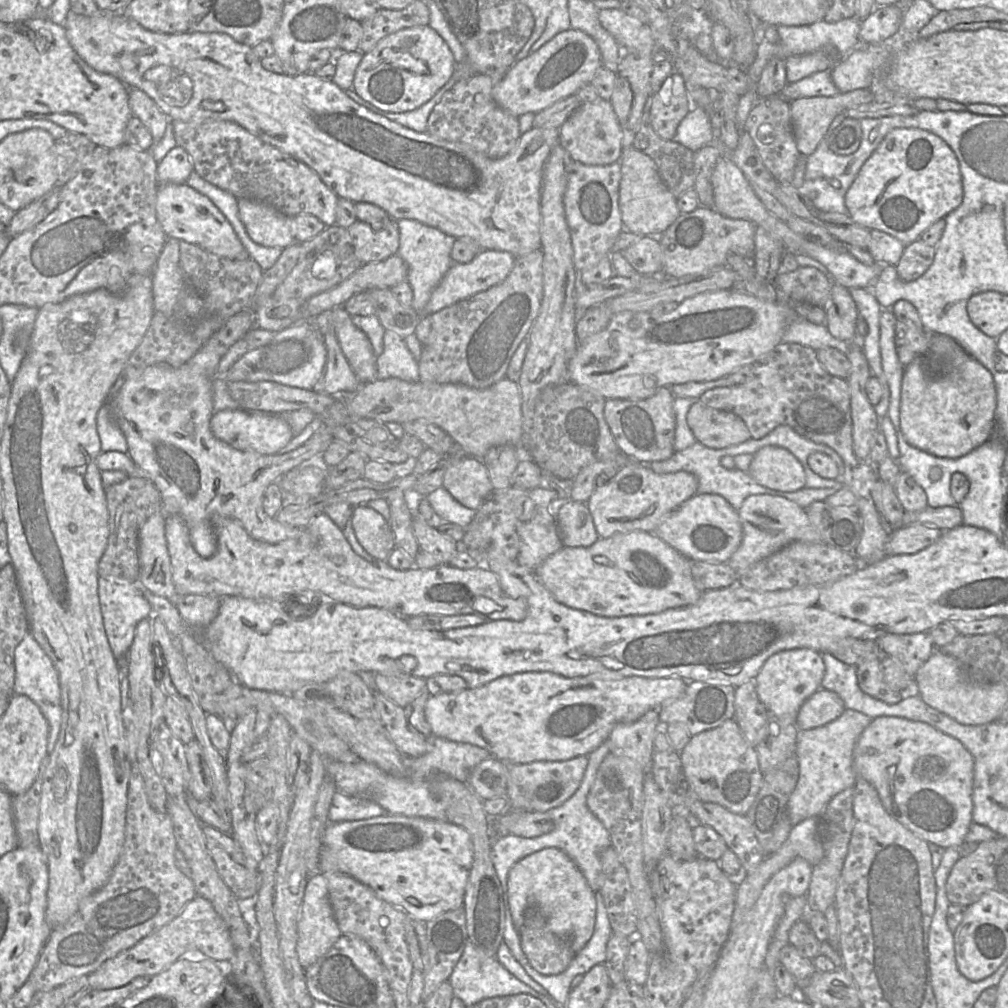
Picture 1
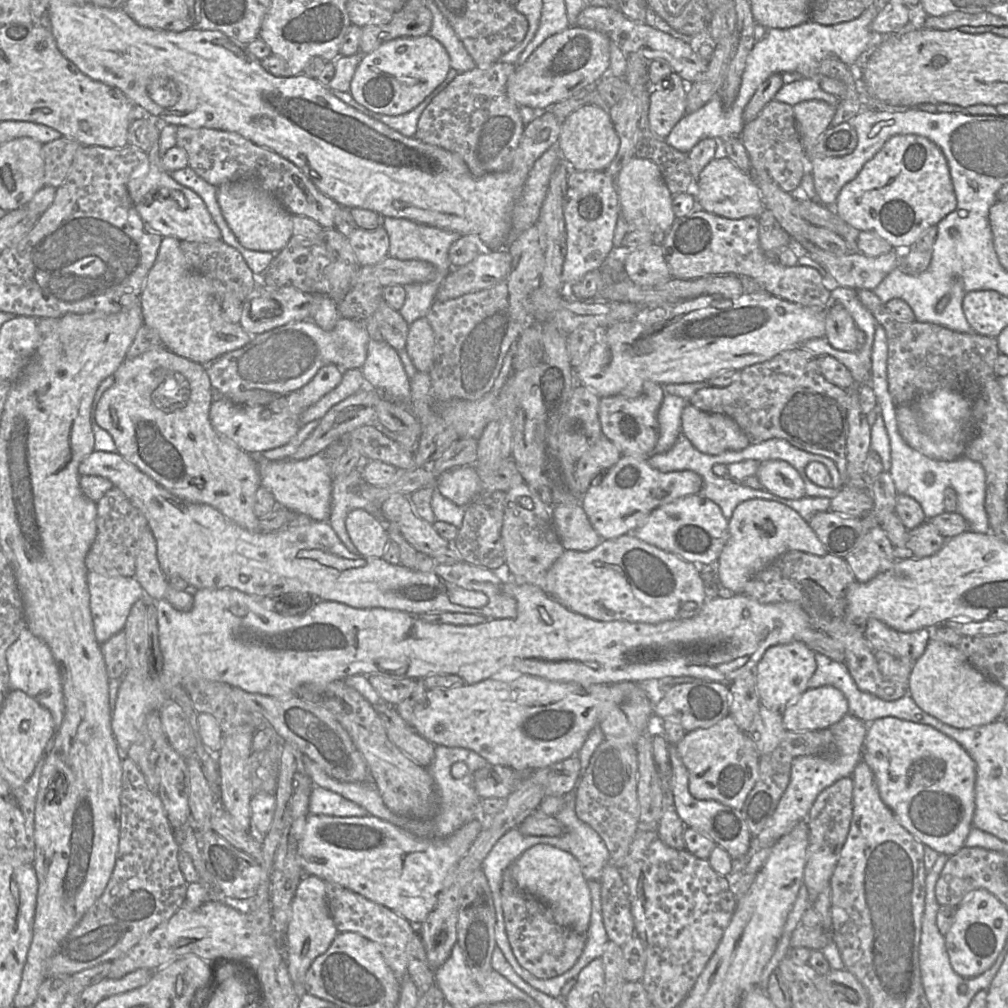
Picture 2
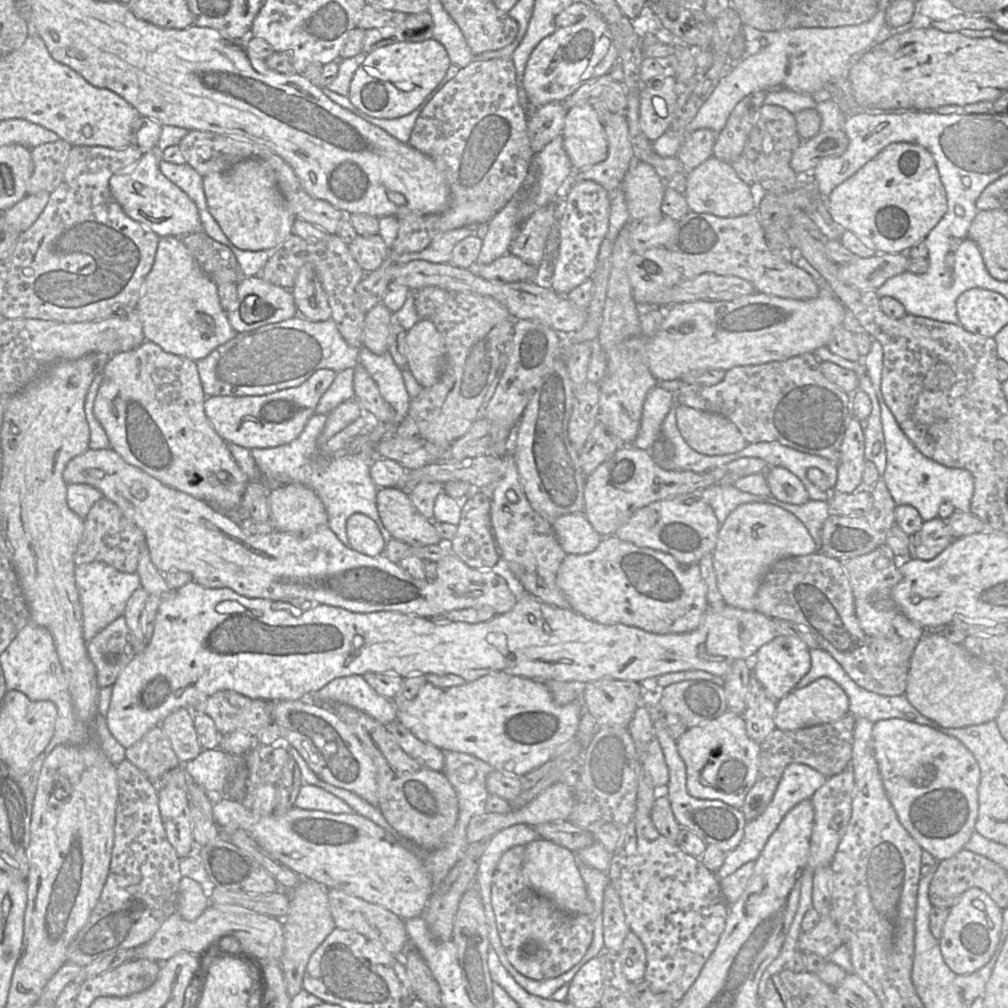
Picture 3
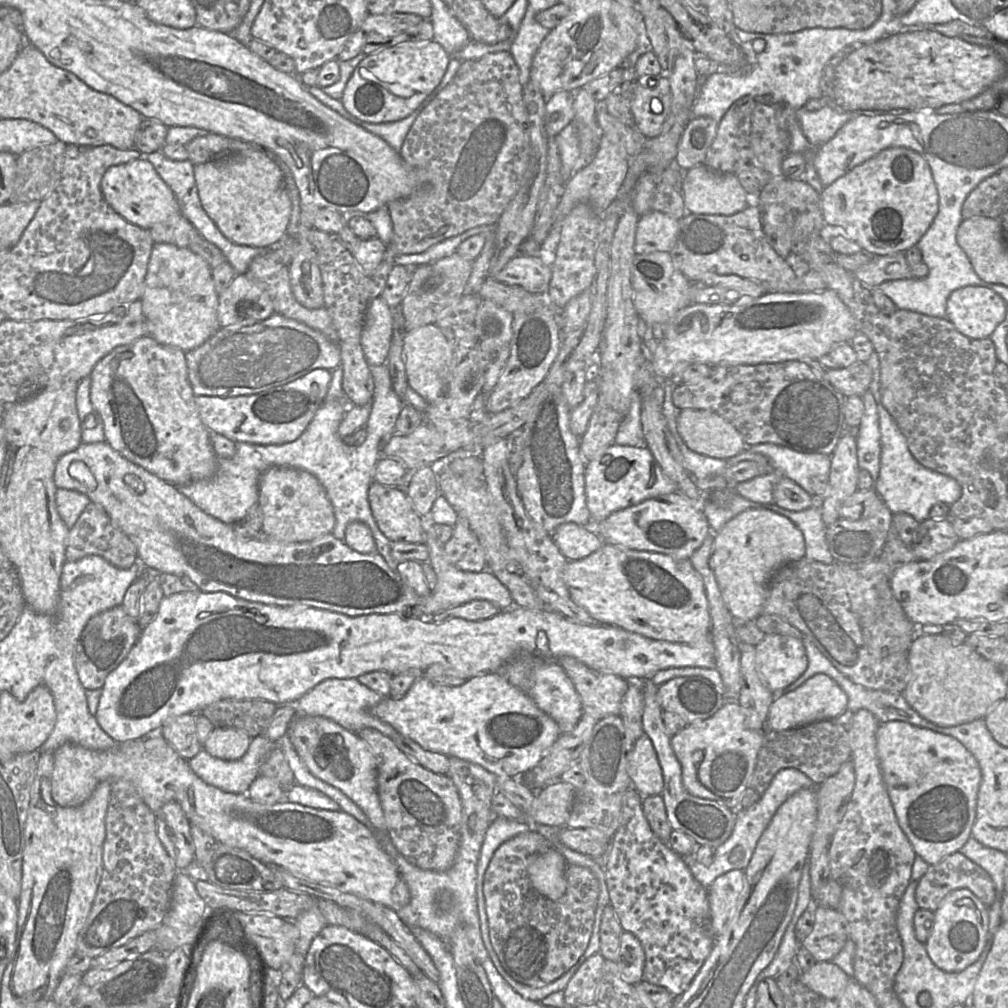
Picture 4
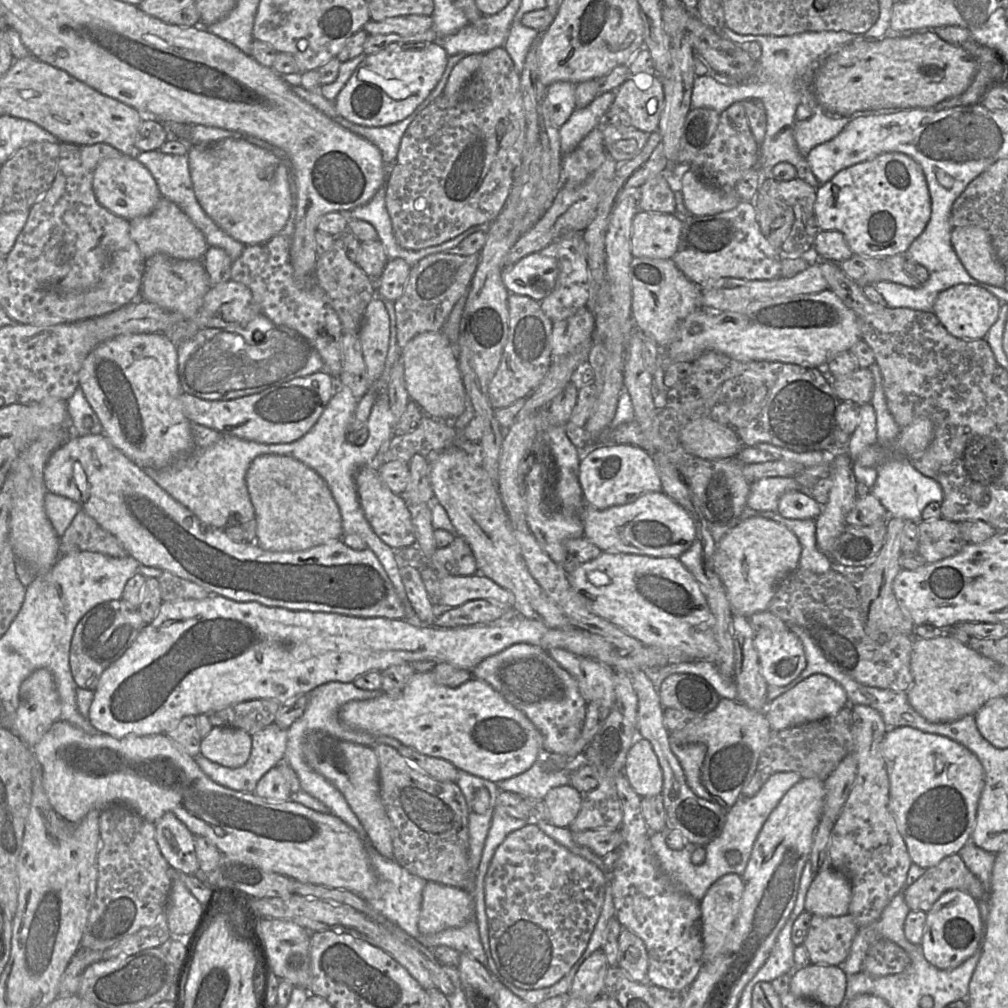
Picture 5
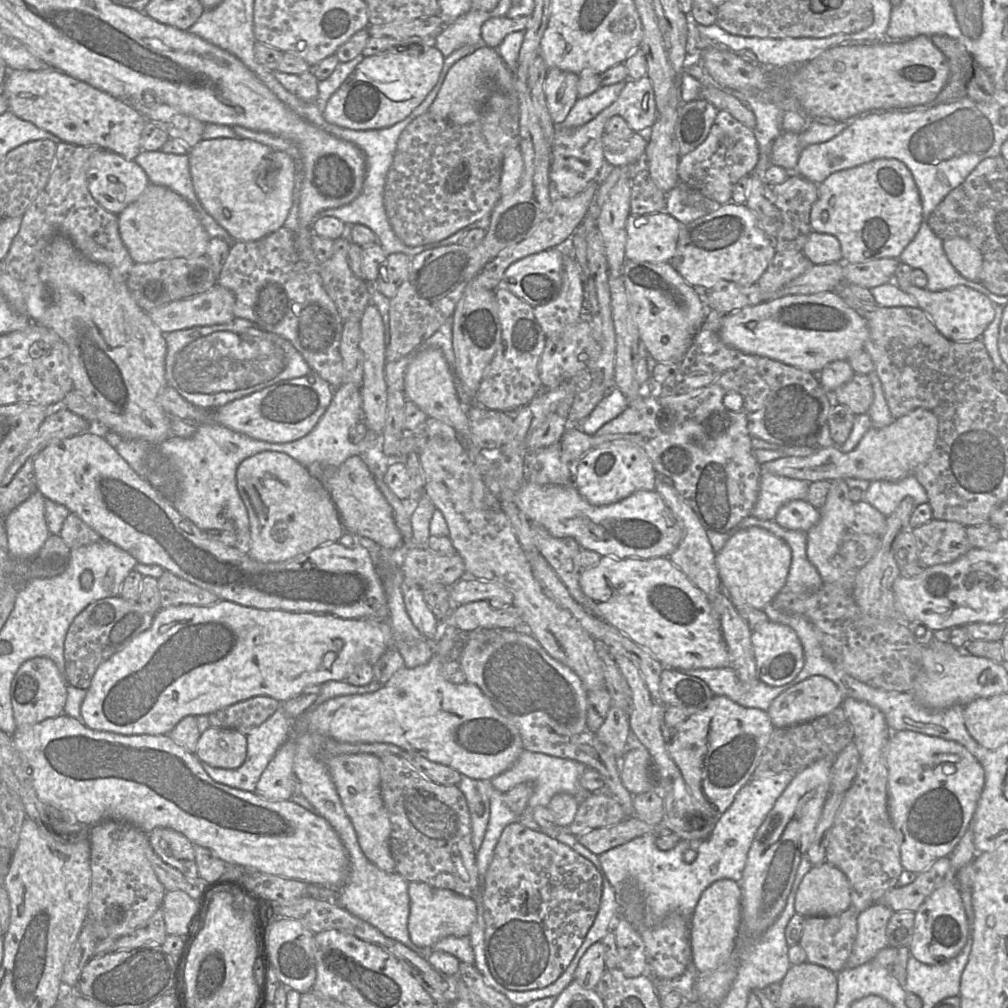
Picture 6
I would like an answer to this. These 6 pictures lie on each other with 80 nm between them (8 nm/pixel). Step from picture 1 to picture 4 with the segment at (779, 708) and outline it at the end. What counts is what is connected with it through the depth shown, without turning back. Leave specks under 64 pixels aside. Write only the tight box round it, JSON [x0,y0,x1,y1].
[755,634,808,691]

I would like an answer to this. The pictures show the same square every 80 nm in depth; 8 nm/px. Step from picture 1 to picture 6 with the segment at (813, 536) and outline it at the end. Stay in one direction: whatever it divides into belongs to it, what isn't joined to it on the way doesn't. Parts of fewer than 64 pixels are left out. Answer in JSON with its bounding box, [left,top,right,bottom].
[715,526,791,610]

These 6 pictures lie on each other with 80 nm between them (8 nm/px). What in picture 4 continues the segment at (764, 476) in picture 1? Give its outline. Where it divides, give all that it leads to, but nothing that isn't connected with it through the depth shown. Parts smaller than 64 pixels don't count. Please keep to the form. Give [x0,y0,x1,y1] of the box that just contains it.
[773,476,823,511]

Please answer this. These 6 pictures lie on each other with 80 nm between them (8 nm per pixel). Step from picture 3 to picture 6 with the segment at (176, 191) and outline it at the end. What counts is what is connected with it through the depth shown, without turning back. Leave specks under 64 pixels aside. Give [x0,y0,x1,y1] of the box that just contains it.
[87,151,150,215]

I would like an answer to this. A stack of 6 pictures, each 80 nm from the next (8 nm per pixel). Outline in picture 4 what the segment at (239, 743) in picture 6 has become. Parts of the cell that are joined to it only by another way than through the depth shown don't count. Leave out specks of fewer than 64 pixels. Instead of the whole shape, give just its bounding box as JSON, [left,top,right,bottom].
[202,728,251,761]

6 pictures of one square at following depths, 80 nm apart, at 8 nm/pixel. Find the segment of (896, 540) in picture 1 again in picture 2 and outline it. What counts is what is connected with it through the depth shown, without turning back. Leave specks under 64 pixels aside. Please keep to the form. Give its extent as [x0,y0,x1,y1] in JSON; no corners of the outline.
[895,520,945,560]

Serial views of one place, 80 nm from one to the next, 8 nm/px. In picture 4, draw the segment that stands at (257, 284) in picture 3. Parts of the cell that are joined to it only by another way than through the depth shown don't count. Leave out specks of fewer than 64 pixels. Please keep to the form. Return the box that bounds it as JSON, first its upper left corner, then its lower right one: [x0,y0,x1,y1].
[217,274,275,329]

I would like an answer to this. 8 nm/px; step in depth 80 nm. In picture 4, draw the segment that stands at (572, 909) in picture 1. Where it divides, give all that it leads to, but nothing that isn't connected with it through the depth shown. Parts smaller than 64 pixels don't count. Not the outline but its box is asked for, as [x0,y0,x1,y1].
[528,848,567,900]

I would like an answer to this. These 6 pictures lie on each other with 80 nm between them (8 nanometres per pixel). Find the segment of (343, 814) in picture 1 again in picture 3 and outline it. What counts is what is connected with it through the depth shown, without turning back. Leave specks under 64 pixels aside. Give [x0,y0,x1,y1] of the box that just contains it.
[295,784,353,814]

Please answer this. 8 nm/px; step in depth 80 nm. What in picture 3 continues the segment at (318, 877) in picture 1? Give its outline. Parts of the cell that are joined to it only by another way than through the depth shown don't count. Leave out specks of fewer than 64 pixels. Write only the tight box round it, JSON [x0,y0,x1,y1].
[281,880,336,997]

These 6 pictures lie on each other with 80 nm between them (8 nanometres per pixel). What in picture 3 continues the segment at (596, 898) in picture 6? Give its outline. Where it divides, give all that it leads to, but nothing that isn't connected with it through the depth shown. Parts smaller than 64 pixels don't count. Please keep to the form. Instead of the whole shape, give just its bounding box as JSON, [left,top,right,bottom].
[491,846,593,980]

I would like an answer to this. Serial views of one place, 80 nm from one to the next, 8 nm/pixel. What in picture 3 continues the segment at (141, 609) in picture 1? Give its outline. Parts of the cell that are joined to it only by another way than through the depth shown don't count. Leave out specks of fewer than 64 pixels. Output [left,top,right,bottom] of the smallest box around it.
[75,562,140,642]

